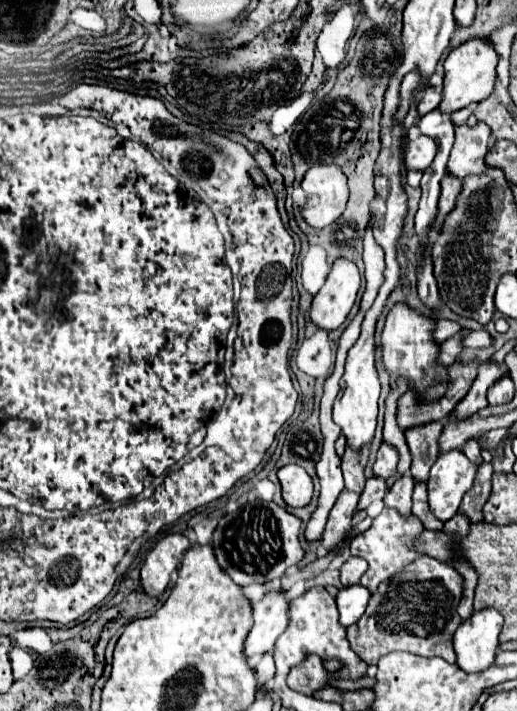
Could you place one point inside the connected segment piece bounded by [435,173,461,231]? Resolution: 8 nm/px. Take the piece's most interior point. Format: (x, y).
(450, 186)

